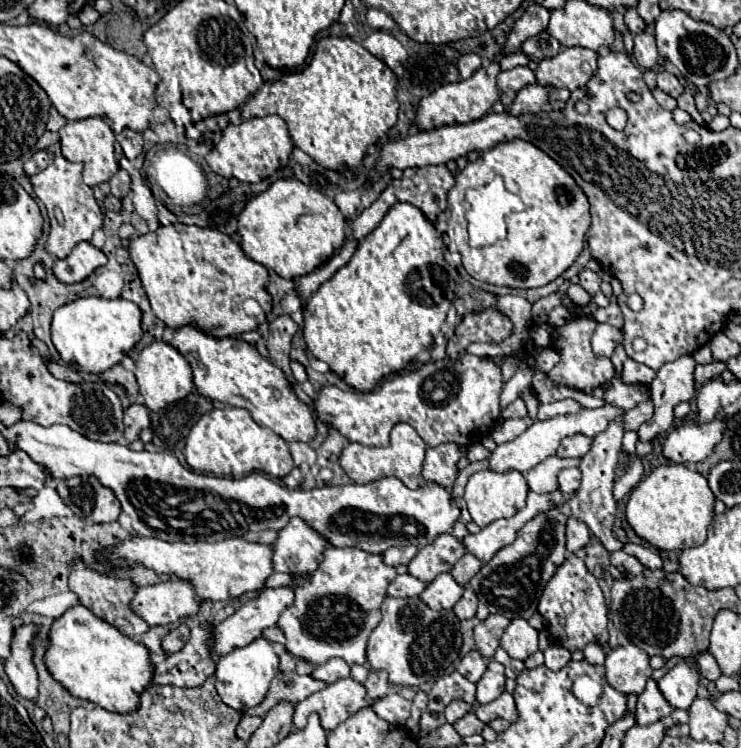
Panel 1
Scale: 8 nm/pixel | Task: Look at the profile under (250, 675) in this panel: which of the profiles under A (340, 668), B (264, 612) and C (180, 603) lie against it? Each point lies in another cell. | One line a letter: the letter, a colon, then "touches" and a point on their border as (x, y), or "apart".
A: apart
B: touches (239, 647)
C: apart

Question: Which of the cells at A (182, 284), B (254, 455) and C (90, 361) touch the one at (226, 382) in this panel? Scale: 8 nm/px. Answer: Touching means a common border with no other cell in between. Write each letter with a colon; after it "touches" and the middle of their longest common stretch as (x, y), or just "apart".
A: touches (205, 332)
B: touches (258, 423)
C: apart

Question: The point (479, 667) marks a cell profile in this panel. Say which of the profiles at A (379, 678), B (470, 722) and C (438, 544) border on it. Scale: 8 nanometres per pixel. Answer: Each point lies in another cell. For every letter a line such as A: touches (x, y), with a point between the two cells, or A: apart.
A: apart
B: apart
C: apart

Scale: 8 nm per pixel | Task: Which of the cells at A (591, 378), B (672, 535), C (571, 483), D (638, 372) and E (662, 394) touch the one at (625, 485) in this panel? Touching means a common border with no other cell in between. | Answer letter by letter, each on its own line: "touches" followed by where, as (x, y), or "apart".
A: apart
B: touches (635, 485)
C: apart
D: apart
E: touches (644, 442)

